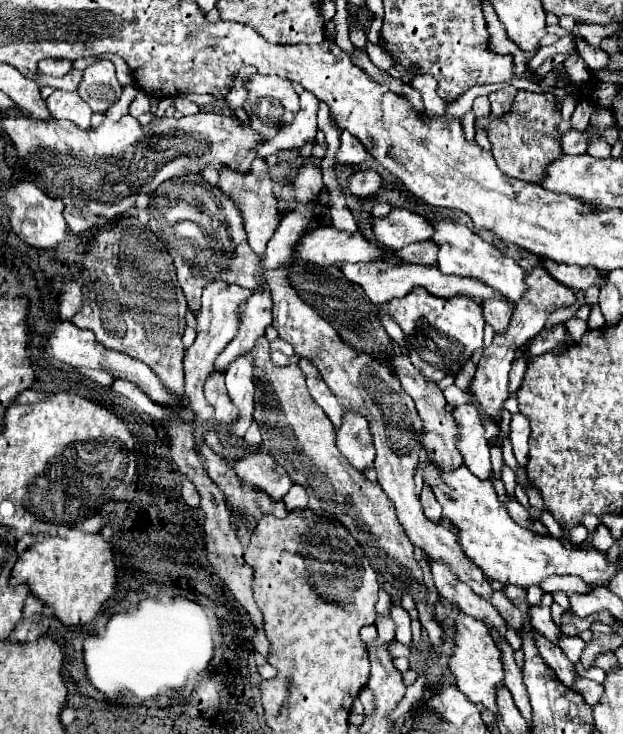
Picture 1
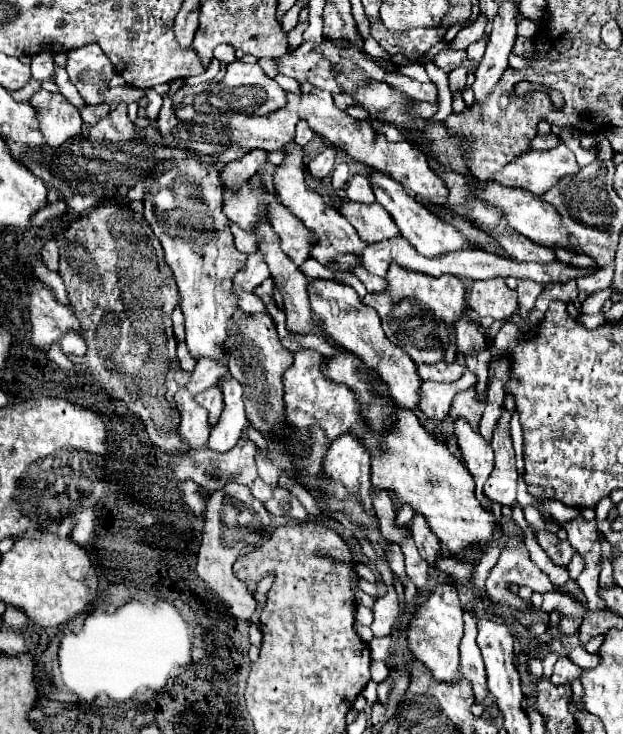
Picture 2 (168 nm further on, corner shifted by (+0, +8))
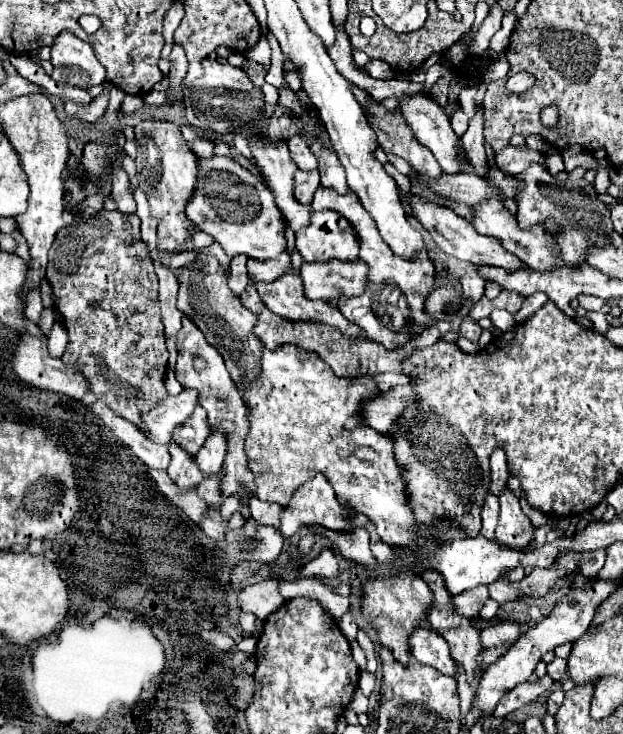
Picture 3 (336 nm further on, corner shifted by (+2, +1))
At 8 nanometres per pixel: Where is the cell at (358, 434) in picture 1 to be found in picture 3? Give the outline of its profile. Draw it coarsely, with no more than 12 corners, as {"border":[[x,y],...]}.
{"border":[[319,474],[305,482],[281,514],[289,538],[301,524],[343,530],[355,512],[335,500]]}

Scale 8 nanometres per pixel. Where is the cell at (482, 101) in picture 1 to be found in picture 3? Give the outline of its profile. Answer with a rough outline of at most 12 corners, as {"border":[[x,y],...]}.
{"border":[[463,108],[451,116],[451,126],[461,138],[467,130],[469,118]]}

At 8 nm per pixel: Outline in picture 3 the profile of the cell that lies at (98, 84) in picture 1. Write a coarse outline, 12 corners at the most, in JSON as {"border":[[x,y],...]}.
{"border":[[61,32],[51,78],[77,88],[105,80],[91,44]]}

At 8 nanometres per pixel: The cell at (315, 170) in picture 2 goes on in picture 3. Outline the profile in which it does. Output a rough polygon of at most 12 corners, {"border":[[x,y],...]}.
{"border":[[295,172],[295,198],[313,200],[319,188],[319,172]]}

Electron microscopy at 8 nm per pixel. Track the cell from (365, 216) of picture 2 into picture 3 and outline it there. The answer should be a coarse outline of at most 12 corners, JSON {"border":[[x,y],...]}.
{"border":[[313,212],[297,234],[309,262],[355,260],[359,240],[343,216]]}

